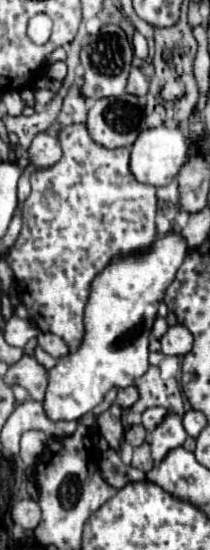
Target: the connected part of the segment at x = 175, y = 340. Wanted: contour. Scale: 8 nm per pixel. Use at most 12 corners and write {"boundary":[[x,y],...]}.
{"boundary":[[172,325],[160,337],[164,355],[186,355],[192,335]]}

